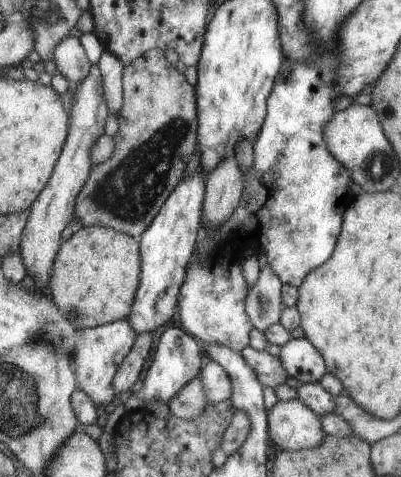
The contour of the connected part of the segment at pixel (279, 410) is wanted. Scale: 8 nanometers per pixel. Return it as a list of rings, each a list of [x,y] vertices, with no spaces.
[[[298,399],[276,401],[267,413],[267,438],[281,449],[311,449],[326,436],[319,415]]]

